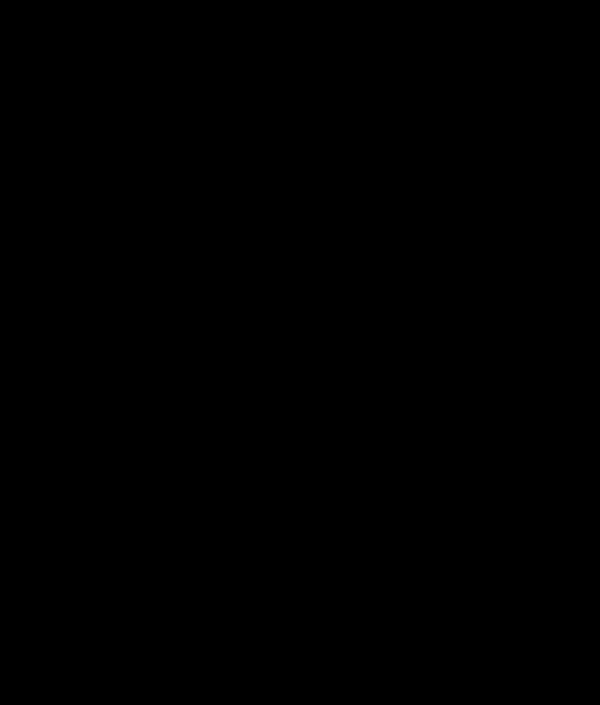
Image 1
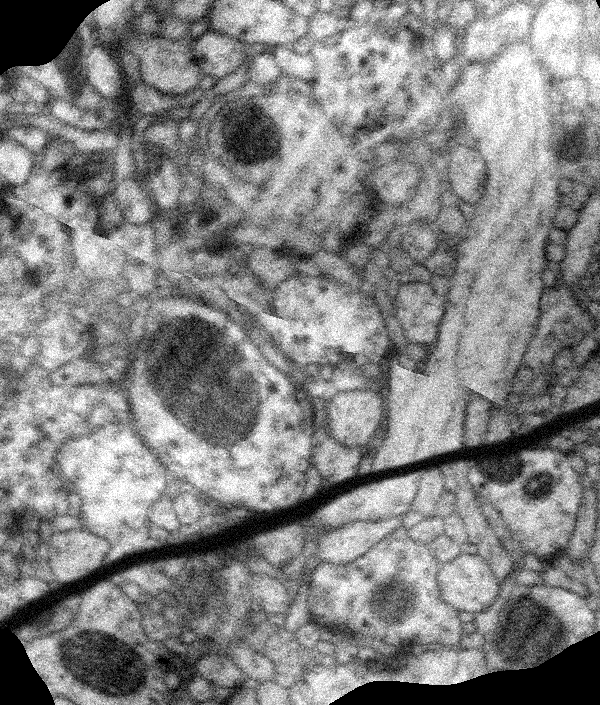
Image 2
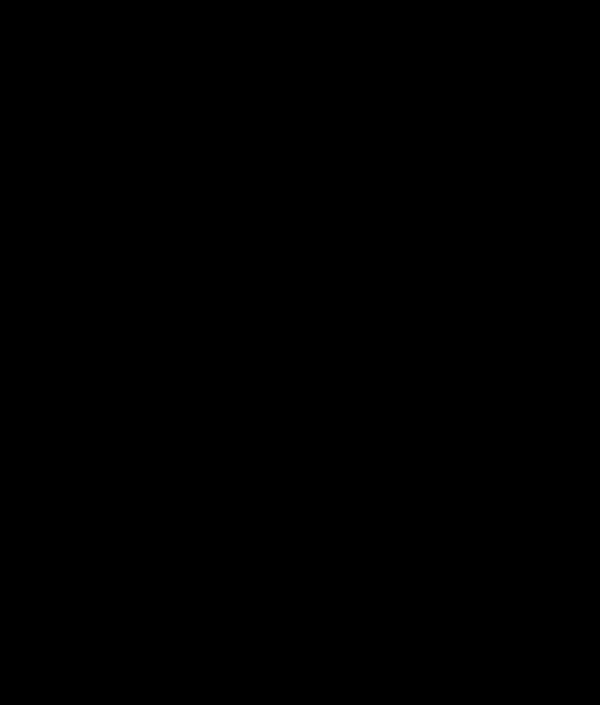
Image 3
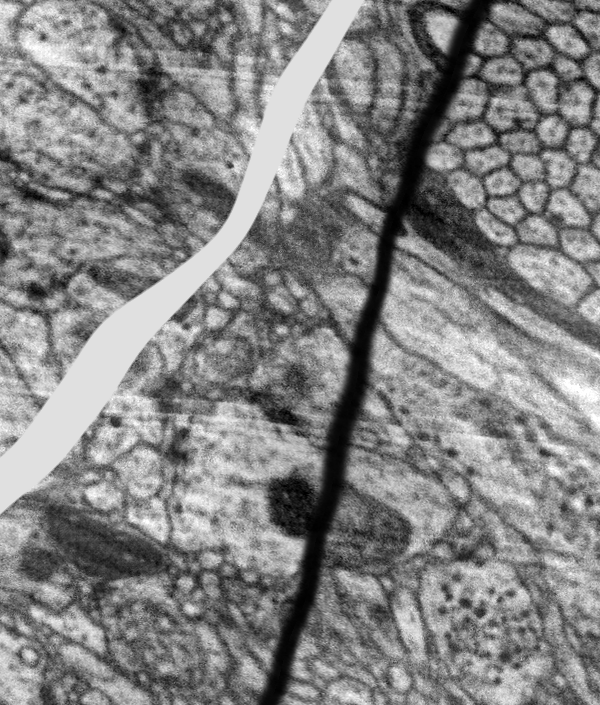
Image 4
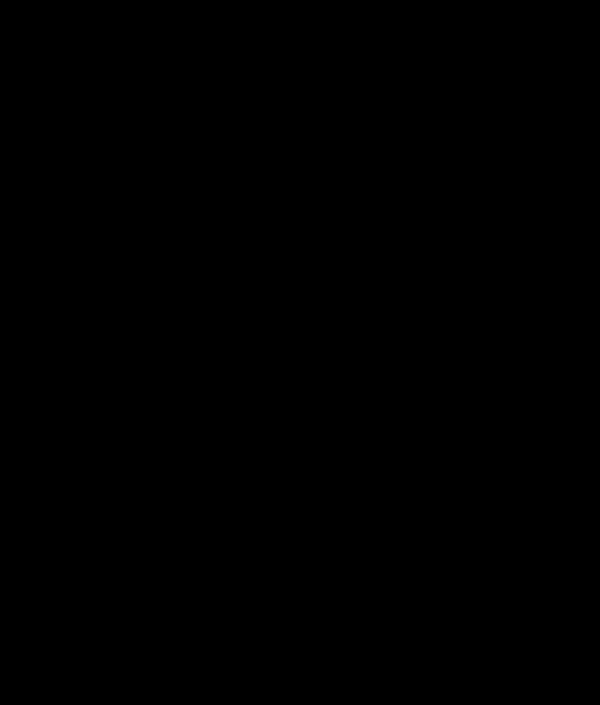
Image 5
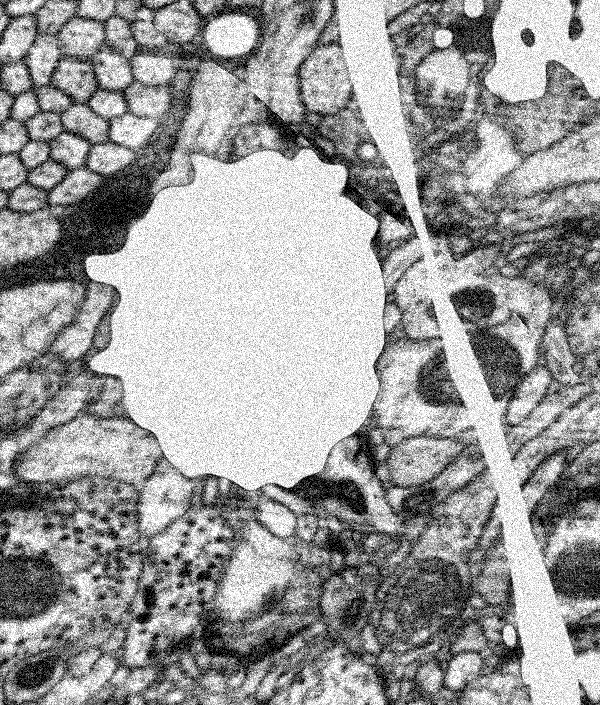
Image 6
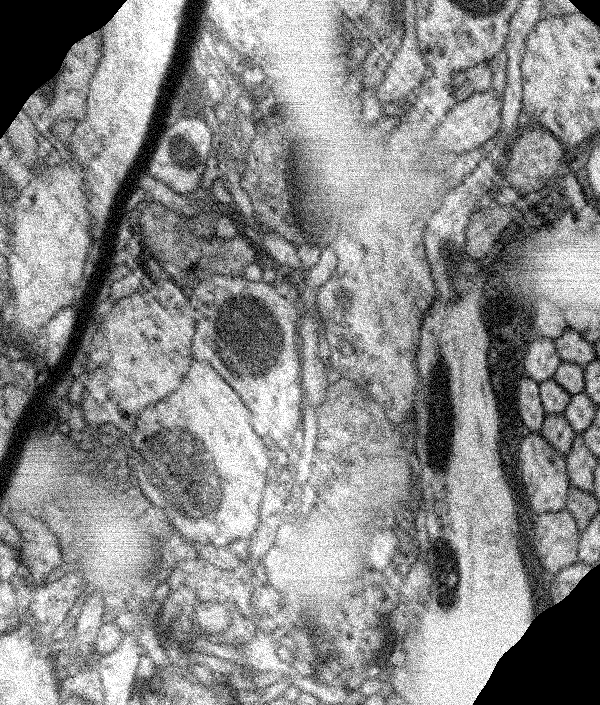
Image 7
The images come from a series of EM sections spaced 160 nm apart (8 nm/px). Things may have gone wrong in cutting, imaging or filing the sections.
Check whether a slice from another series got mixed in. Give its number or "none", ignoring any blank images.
2

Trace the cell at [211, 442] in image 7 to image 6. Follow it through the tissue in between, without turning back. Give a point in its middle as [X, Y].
[92, 447]

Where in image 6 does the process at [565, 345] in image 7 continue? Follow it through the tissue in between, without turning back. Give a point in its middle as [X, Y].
[79, 120]

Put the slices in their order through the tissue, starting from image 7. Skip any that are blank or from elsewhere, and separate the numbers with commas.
7, 4, 6

